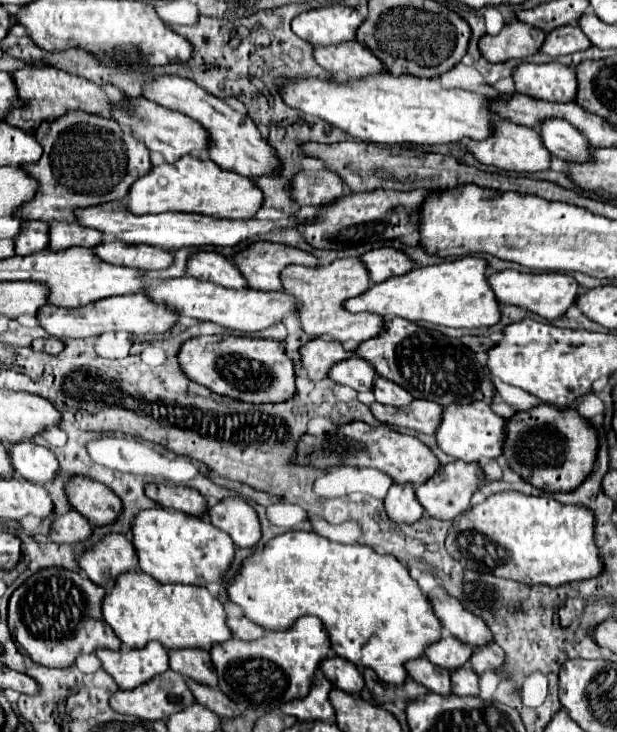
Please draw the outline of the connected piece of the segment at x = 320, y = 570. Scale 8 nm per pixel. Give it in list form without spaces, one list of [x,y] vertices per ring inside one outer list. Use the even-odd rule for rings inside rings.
[[[288,530],[270,540],[262,552],[246,558],[240,574],[228,586],[228,596],[244,610],[246,618],[268,630],[286,630],[302,616],[318,616],[332,638],[334,652],[358,668],[372,668],[386,684],[404,684],[410,678],[404,664],[422,658],[428,644],[442,638],[442,624],[428,596],[394,556],[380,556],[368,546],[332,542],[304,530]]]

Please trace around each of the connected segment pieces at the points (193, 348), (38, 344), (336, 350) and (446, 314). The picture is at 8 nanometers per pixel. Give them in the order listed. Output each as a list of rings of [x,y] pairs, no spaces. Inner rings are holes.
[[[196,336],[182,344],[178,352],[182,372],[222,394],[244,402],[284,402],[294,394],[294,366],[280,348],[280,342],[250,336]]]
[[[38,338],[32,342],[32,350],[46,352],[46,354],[58,354],[64,348],[64,342],[58,338]]]
[[[314,338],[306,344],[300,346],[300,360],[302,368],[306,370],[308,378],[318,382],[328,376],[328,370],[332,364],[346,360],[354,356],[354,352],[346,352],[340,342],[336,340],[324,340],[324,338]]]
[[[458,258],[452,262],[442,262],[426,268],[414,268],[402,276],[392,276],[390,280],[384,280],[382,284],[376,284],[368,288],[362,296],[346,300],[344,308],[348,312],[372,312],[380,316],[390,316],[390,318],[406,318],[410,322],[432,322],[440,326],[452,326],[452,328],[486,328],[492,326],[500,320],[500,310],[498,310],[498,300],[494,298],[494,292],[490,290],[486,282],[486,262],[482,258]]]

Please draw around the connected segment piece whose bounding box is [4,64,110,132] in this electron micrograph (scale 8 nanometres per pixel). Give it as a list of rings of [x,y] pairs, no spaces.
[[[28,64],[20,70],[14,70],[12,76],[14,76],[14,82],[18,84],[18,94],[22,96],[22,100],[26,100],[26,108],[10,108],[10,116],[6,116],[4,120],[10,126],[18,126],[30,132],[40,122],[54,120],[62,116],[66,110],[76,110],[76,108],[92,112],[92,114],[100,114],[100,116],[110,116],[110,102],[104,90],[86,78],[80,78],[80,76],[62,72],[54,66],[44,66],[44,64],[42,66]]]

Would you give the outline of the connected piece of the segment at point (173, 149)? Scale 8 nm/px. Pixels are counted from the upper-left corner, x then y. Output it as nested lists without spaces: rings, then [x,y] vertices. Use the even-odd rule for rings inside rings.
[[[142,96],[140,98],[130,98],[130,100],[120,98],[120,100],[114,100],[114,104],[126,104],[126,108],[130,108],[130,112],[134,112],[134,116],[126,116],[126,112],[114,112],[112,118],[120,126],[130,128],[132,134],[136,138],[140,138],[150,152],[160,152],[166,162],[174,162],[180,156],[190,154],[192,150],[208,148],[208,134],[204,132],[204,128],[198,122],[184,116],[184,114],[162,108],[160,104],[154,104],[152,100],[146,100]]]

